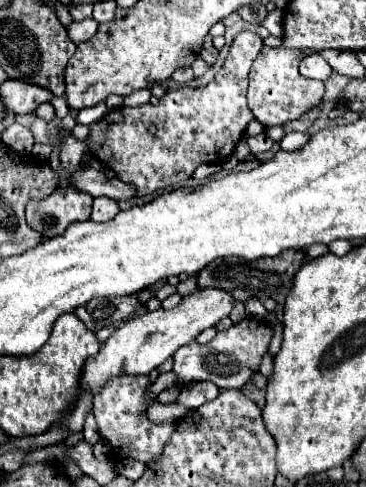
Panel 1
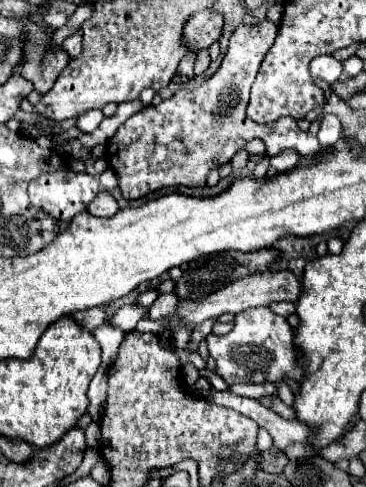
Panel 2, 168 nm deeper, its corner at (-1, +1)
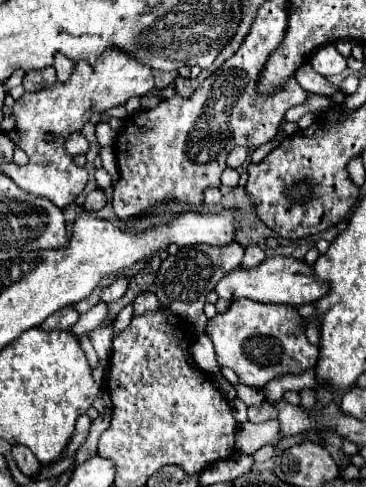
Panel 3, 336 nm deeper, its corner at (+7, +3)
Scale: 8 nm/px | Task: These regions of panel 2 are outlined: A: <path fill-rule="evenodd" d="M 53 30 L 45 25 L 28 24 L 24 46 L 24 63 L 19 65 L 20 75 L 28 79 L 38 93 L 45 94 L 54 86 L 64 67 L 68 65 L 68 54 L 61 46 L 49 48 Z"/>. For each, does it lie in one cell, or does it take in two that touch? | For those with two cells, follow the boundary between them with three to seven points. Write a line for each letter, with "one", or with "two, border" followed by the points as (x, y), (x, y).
A: one

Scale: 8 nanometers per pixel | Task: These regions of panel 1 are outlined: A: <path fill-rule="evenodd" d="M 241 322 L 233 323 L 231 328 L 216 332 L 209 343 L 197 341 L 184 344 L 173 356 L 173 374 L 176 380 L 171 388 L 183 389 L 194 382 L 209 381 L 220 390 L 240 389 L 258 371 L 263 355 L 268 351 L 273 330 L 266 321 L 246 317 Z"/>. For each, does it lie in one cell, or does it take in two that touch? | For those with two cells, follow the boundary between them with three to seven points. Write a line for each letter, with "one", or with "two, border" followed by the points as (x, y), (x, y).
A: one

